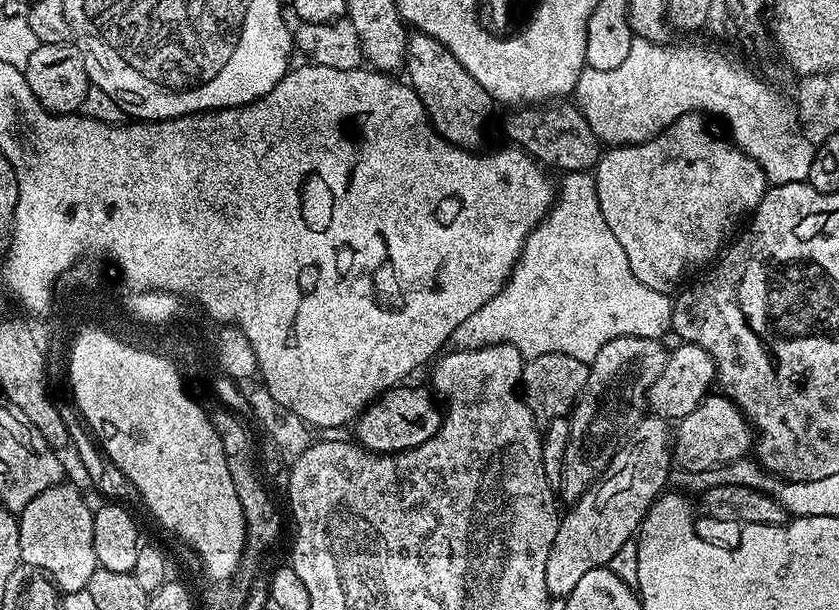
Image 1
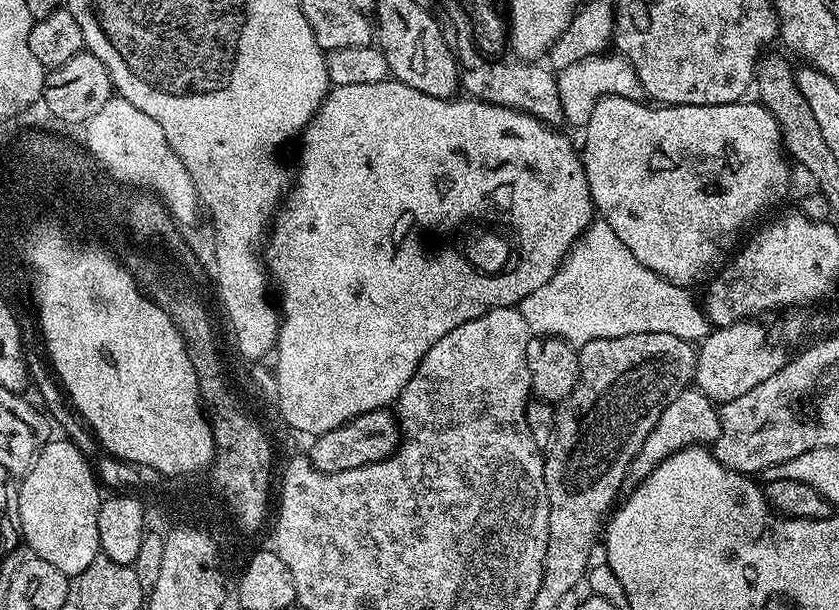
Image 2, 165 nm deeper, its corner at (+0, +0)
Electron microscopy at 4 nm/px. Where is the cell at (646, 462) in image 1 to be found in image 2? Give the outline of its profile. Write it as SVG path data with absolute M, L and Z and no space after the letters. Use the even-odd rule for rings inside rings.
M689 386L662 410L662 418L646 434L646 442L642 442L642 450L634 458L634 462L628 471L627 483L635 486L646 480L656 468L657 464L662 463L667 456L672 456L676 452L681 452L687 448L697 446L715 445L717 438L720 437L720 409L706 394L702 394L699 388Z

